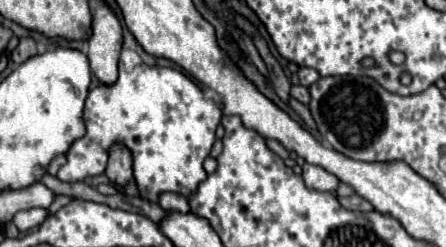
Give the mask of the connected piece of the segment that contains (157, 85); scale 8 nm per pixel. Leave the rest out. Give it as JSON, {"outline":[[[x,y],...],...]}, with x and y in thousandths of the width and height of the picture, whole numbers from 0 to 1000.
{"outline":[[[269,255],[256,336],[224,336],[202,360],[188,433],[193,547],[152,603],[148,668],[135,676],[126,717],[161,741],[229,709],[251,579],[278,579],[296,611],[300,725],[318,806],[354,822],[354,798],[372,773],[422,798],[466,717],[453,660],[484,571],[493,482],[498,449],[462,409],[453,360],[408,287],[309,263],[296,296],[283,296]]]}

